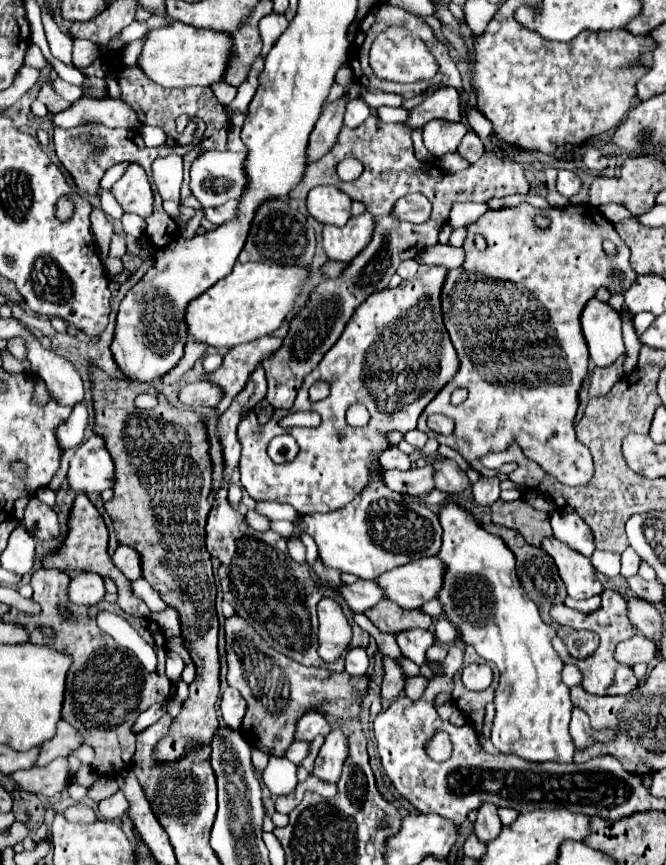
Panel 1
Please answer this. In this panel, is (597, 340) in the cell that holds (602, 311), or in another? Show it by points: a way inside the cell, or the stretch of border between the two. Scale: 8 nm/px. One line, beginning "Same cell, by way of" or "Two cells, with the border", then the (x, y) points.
Same cell, by way of (601, 326)

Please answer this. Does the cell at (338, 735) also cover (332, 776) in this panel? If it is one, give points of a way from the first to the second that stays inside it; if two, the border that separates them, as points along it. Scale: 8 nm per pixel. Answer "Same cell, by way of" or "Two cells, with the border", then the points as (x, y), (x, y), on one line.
Same cell, by way of (338, 750)

